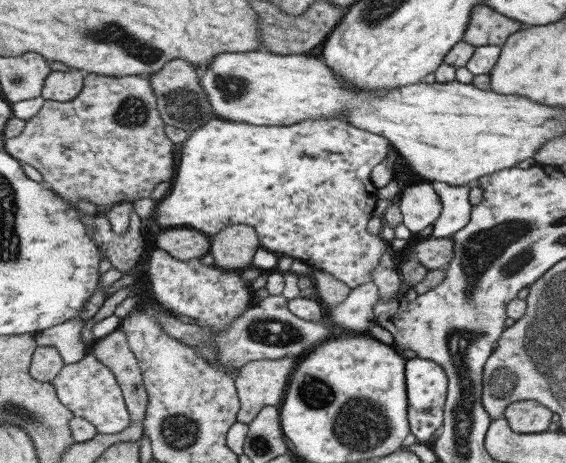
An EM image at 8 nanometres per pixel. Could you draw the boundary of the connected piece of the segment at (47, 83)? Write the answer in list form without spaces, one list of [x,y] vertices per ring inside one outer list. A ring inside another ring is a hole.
[[[75,69],[50,71],[44,79],[40,96],[44,100],[68,102],[80,92],[84,75],[83,70]]]

